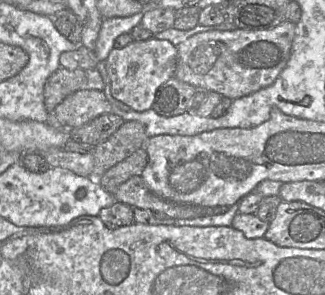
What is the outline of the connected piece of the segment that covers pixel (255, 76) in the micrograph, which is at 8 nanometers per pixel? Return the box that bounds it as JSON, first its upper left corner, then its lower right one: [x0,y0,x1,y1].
[175,20,296,100]

